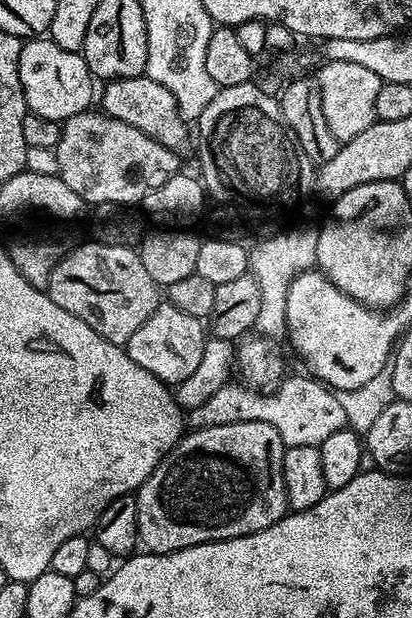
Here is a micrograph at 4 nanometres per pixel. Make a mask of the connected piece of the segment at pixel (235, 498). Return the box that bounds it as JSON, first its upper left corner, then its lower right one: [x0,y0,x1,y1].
[136,422,288,556]

